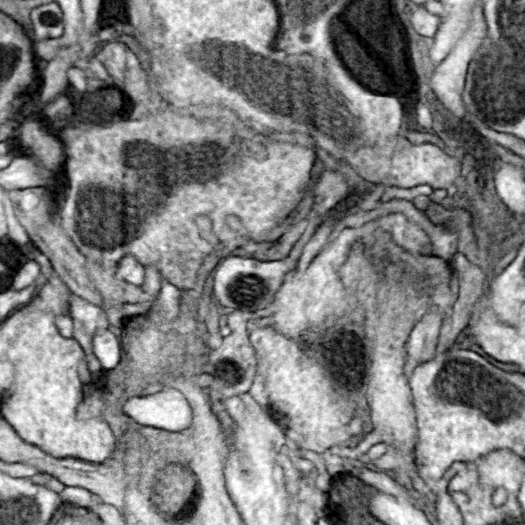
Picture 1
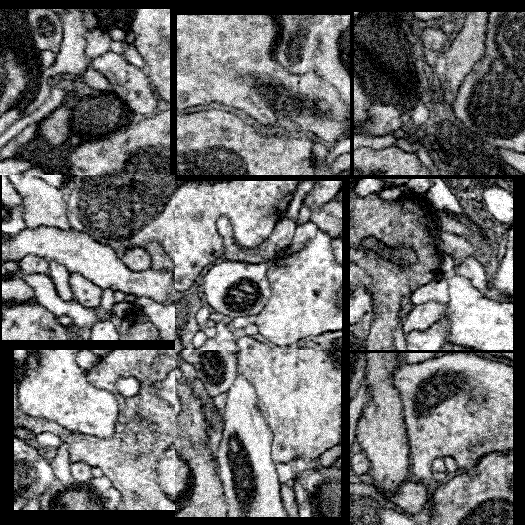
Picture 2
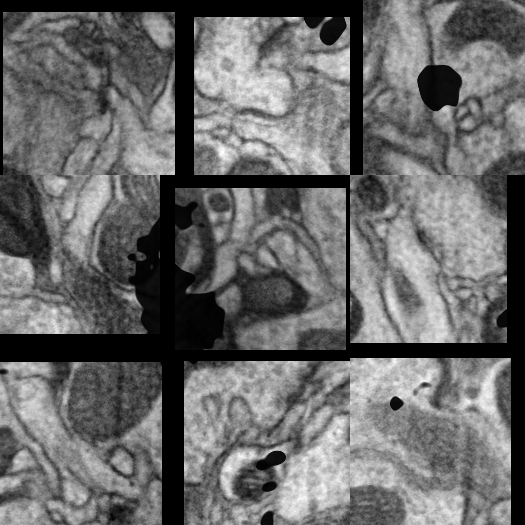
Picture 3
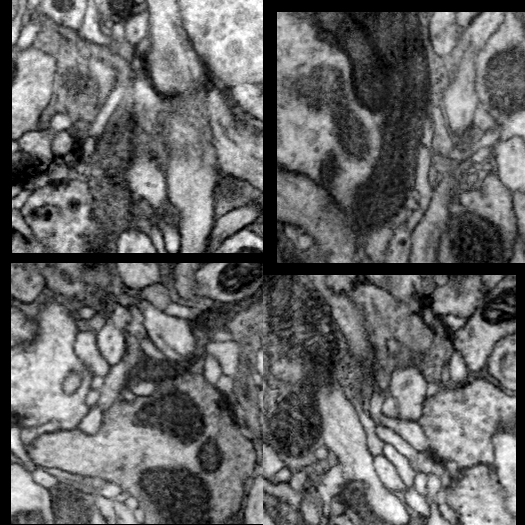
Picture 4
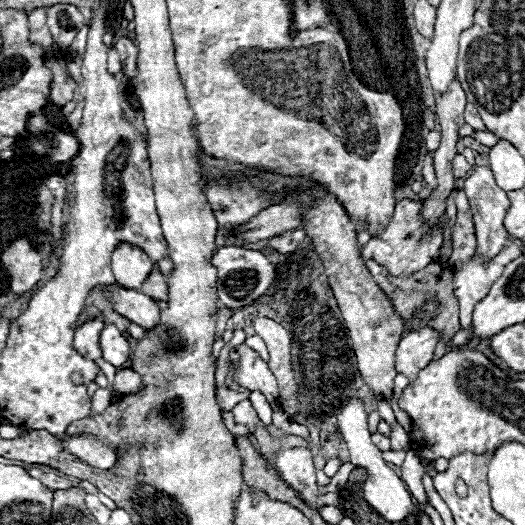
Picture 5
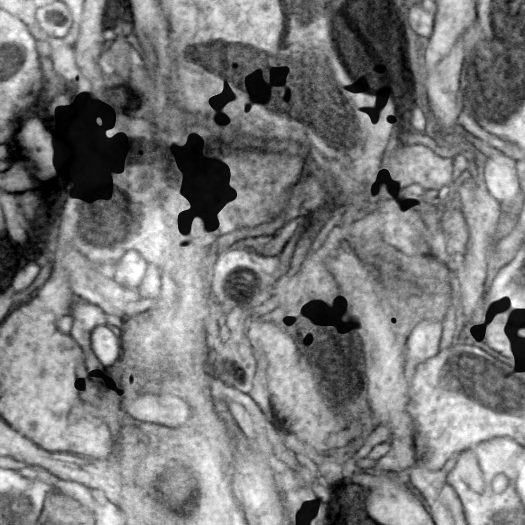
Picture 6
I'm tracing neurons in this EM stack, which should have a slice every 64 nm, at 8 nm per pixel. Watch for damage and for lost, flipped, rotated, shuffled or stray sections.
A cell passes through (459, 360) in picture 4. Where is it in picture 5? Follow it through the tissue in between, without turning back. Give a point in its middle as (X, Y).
(474, 282)

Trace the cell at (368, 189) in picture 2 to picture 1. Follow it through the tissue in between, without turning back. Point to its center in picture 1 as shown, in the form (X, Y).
(371, 201)

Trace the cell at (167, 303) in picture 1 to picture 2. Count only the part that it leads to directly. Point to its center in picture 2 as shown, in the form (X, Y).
(167, 317)

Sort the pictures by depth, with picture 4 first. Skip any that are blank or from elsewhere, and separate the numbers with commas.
4, 5, 6, 1, 3, 2

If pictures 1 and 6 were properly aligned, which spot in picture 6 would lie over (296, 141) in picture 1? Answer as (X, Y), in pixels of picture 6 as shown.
(292, 138)

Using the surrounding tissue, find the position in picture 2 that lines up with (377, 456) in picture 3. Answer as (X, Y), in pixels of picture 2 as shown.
(220, 115)

